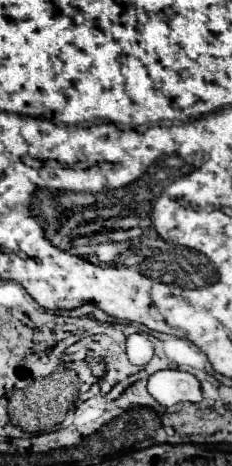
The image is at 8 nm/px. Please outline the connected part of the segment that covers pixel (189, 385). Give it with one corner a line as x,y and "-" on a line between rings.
161,370
149,376
149,394
161,404
161,406
173,406
179,402
201,402
201,382
181,370

